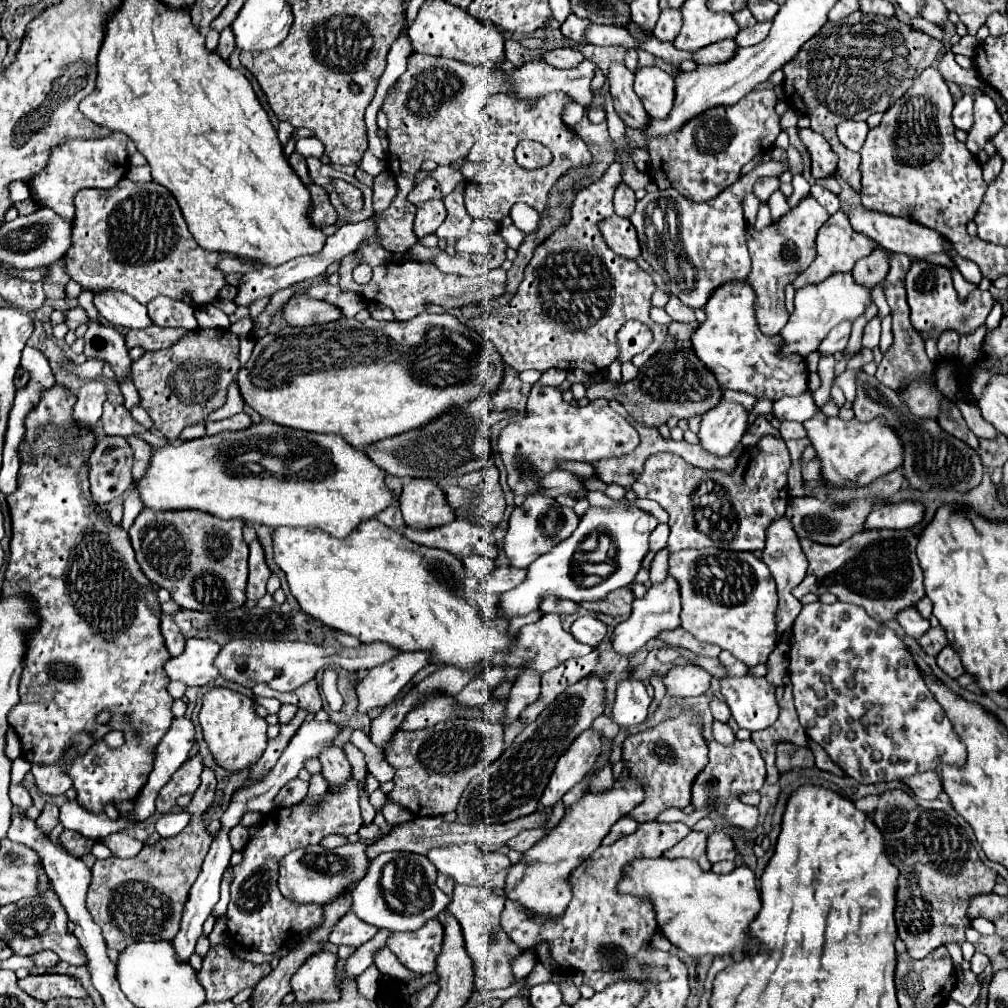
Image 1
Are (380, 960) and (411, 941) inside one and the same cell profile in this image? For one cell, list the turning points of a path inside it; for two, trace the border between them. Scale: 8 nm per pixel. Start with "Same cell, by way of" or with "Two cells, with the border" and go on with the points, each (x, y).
Two cells, with the border (387, 947), (404, 964), (404, 967), (408, 968), (408, 971), (413, 971), (417, 974), (422, 974), (423, 976)

